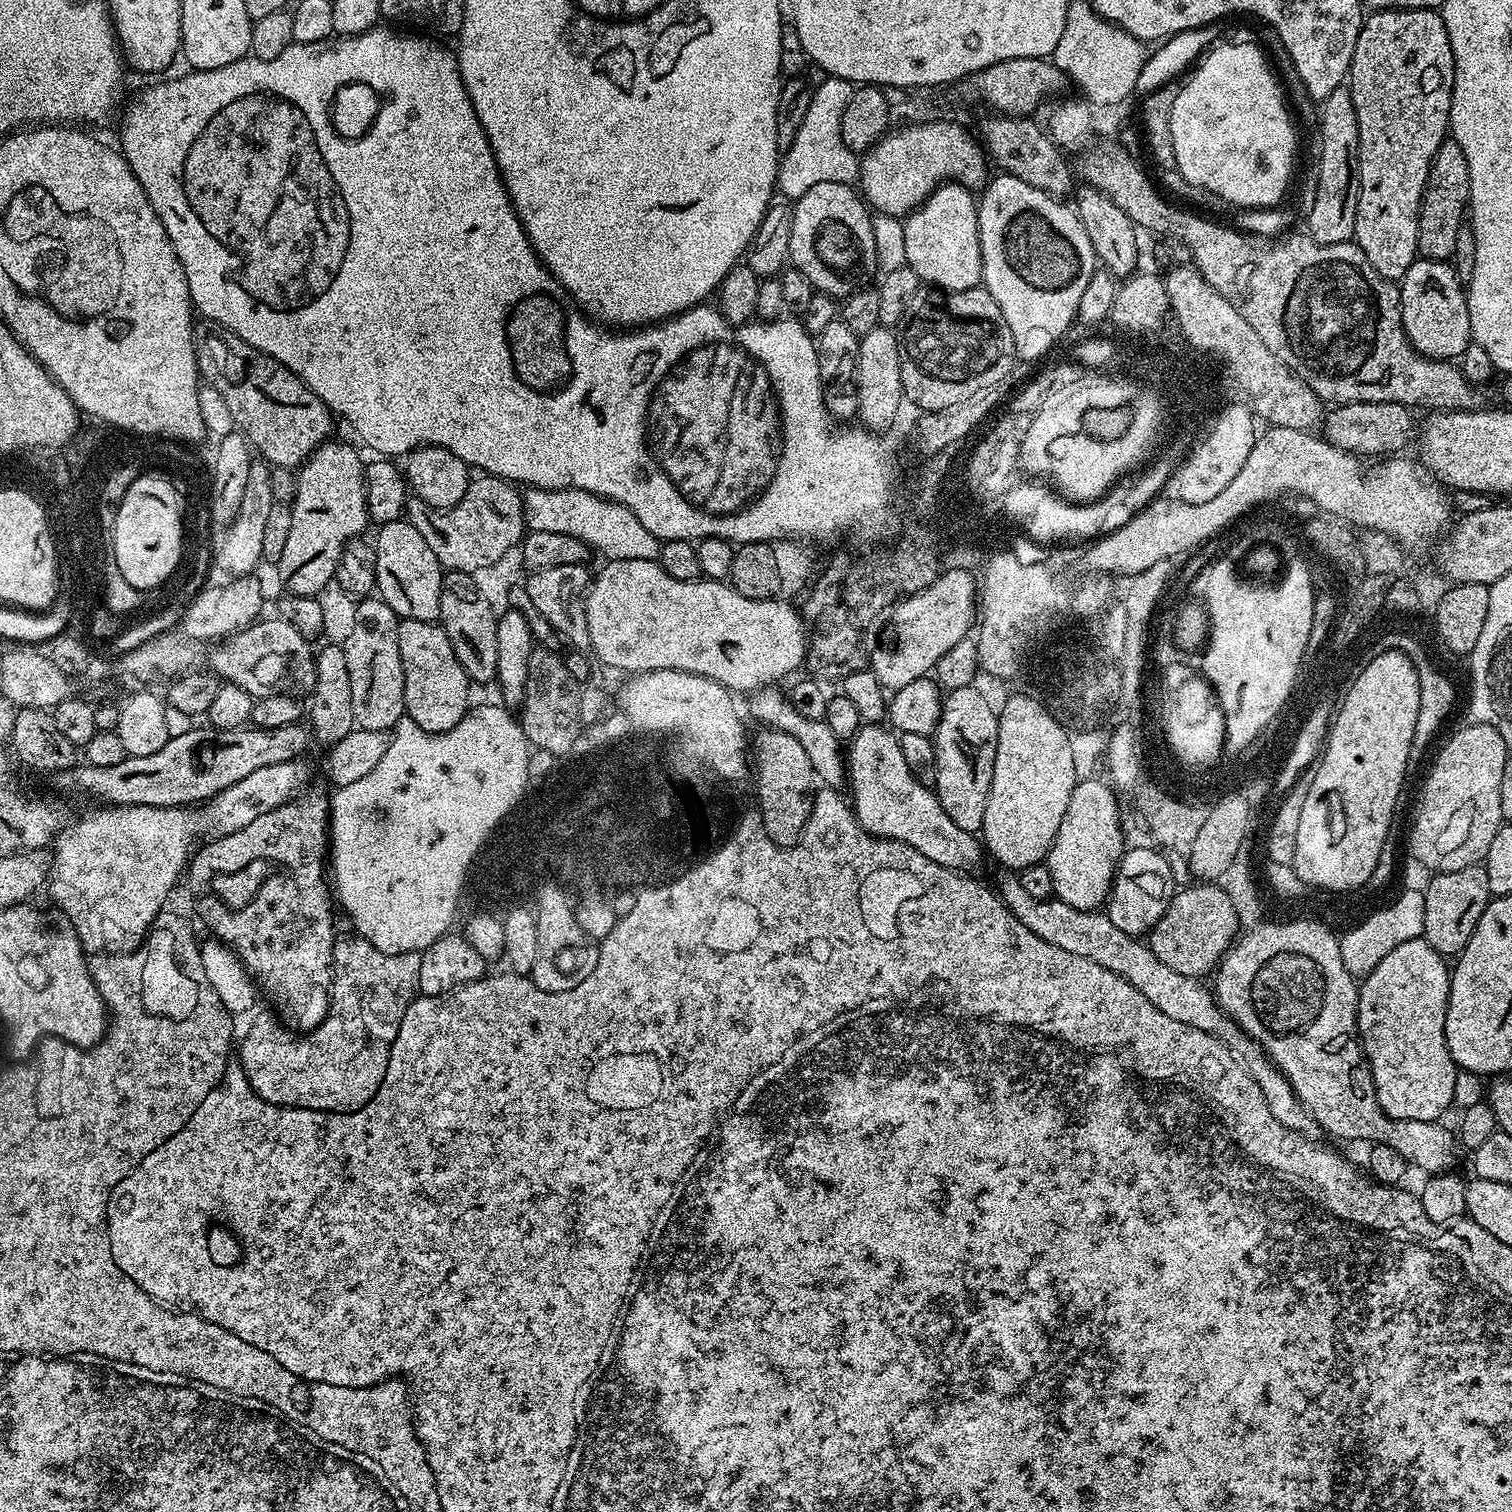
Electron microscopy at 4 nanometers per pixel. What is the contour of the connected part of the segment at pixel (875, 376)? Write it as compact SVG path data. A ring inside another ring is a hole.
M878 326L861 337L856 383L859 421L871 431L885 431L884 428L891 424L900 408L900 402L904 400L899 337L889 327Z

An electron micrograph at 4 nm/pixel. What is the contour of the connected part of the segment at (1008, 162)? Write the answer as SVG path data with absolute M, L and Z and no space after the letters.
M988 114L980 124L979 139L982 141L991 163L996 164L1001 173L1022 178L1035 188L1041 188L1046 194L1057 198L1068 198L1073 195L1074 172L1068 169L1068 160L1061 147L1052 140L1043 127L1035 124L1035 119L1023 116L1005 118L1000 114Z

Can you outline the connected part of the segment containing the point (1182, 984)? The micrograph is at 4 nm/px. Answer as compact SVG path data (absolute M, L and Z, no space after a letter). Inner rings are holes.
M1008 870L1001 873L998 895L1004 905L1012 911L1014 918L1022 922L1022 926L1029 928L1031 932L1038 934L1038 938L1046 942L1062 950L1070 950L1070 954L1090 958L1098 962L1098 966L1117 972L1119 976L1129 980L1138 991L1146 994L1146 998L1150 998L1150 1002L1154 1002L1154 1006L1162 1010L1166 1018L1186 1022L1218 1038L1221 1044L1230 1049L1232 1055L1243 1064L1246 1071L1254 1078L1254 1082L1258 1082L1258 1090L1262 1090L1262 1098L1266 1098L1266 1106L1270 1106L1270 1114L1274 1114L1278 1122L1282 1122L1290 1130L1299 1132L1305 1138L1317 1135L1316 1120L1308 1113L1304 1103L1296 1097L1290 1082L1279 1072L1272 1059L1264 1053L1264 1049L1249 1038L1248 1033L1242 1031L1233 1022L1232 1017L1224 1012L1215 995L1210 991L1209 985L1208 988L1204 985L1203 979L1190 974L1178 974L1178 970L1170 970L1170 966L1165 966L1143 939L1122 934L1122 930L1118 930L1118 926L1114 926L1114 922L1110 922L1110 918L1103 911L1078 910L1055 898L1050 900L1030 898L1030 894L1022 890L1019 875Z

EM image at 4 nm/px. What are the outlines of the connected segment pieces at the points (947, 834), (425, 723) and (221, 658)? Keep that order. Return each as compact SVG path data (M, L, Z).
M865 723L853 734L846 748L846 784L852 787L850 807L856 813L856 820L870 835L914 846L914 850L918 850L918 854L926 854L930 862L938 862L938 866L946 866L955 872L975 873L980 859L985 859L986 852L981 841L973 833L954 826L946 810L942 810L935 791L929 785L927 788L924 785L927 783L912 772L910 766L906 766L906 757L902 754L902 746L895 731L880 724Z
M400 620L398 628L398 653L401 655L402 672L405 674L405 706L407 719L412 720L422 730L427 732L445 732L468 713L470 701L468 701L468 687L470 681L466 670L462 668L462 662L458 660L458 654L454 652L454 646L450 644L450 638L446 638L446 630L436 622L418 622L417 620Z
M279 618L272 620L257 619L247 628L232 634L223 642L217 643L216 648L208 656L207 667L220 678L221 681L242 686L253 698L263 697L271 693L275 684L284 680L288 667L295 660L304 660L308 656L309 641L304 638L290 622Z

